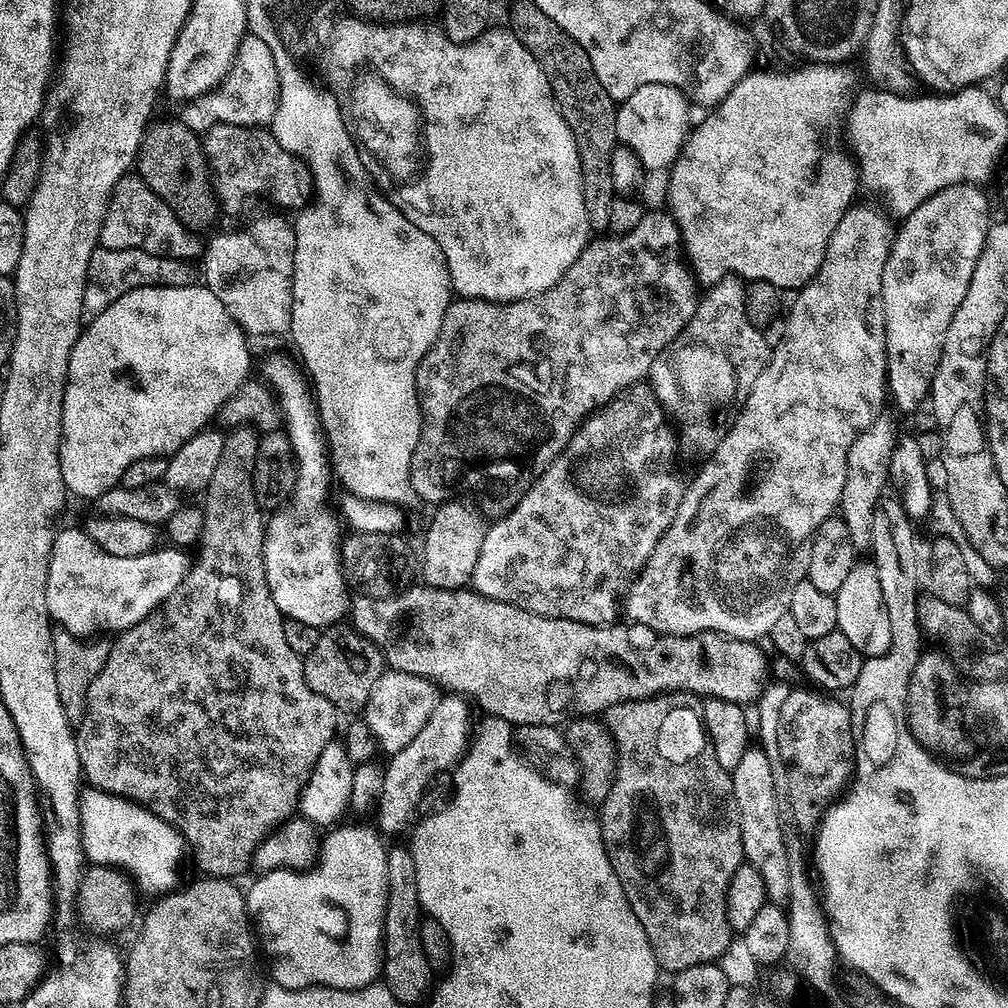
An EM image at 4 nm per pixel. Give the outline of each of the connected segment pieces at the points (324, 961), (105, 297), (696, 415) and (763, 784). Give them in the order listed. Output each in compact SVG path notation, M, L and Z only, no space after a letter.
M344 824L333 827L327 837L323 837L320 846L320 855L311 868L293 870L283 868L277 872L266 872L255 877L252 889L247 889L248 915L254 925L255 935L258 937L259 947L268 955L272 963L271 983L286 990L302 990L303 988L337 988L338 990L354 990L366 988L377 983L382 972L382 953L384 951L384 915L386 914L386 898L388 897L388 848L383 844L381 833L375 827L367 828L364 824Z
M97 247L88 267L88 281L84 291L85 317L91 318L102 314L102 310L110 306L110 302L118 302L118 298L122 298L122 294L130 294L130 290L138 290L146 286L188 287L197 283L198 272L197 269L195 272L192 267L189 261L146 254L140 248L110 250Z
M735 274L724 276L717 284L711 285L701 295L700 303L694 310L694 318L686 322L678 338L674 338L674 342L668 347L668 351L662 353L652 365L650 384L660 403L665 409L671 410L674 416L676 411L683 439L685 436L694 447L701 448L704 454L712 453L720 445L725 425L735 417L746 402L750 389L754 387L758 374L762 374L770 355L770 343L768 344L767 338L764 337L765 333L754 327L750 318L746 318L745 291L745 281Z
M756 746L749 747L738 766L732 772L732 789L735 805L738 806L739 826L742 827L744 859L756 867L766 885L769 903L785 905L790 890L789 854L785 832L780 820L780 799L778 798L770 761L765 752Z

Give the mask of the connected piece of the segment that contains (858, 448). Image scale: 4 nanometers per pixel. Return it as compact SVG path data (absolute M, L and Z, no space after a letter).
M880 414L867 430L856 437L846 454L846 482L842 486L838 512L850 530L852 544L860 554L867 553L872 546L874 510L885 495L884 487L887 489L890 484L888 467L897 437L897 430L892 429L891 422L884 414Z

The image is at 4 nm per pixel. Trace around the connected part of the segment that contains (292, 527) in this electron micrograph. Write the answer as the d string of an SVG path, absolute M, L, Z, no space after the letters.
M308 520L305 524L267 523L264 537L264 570L270 594L280 613L289 620L306 622L327 630L345 619L350 606L350 589L340 569L336 528L328 520Z

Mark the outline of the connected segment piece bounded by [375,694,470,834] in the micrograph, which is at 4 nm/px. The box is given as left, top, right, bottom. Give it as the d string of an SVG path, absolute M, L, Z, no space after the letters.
M448 694L437 699L433 713L413 741L390 756L384 781L380 784L380 809L376 812L375 823L381 833L400 832L404 827L407 829L413 823L412 815L417 815L424 792L436 780L435 776L439 772L447 773L463 756L464 749L470 743L467 707L469 705L459 696Z

